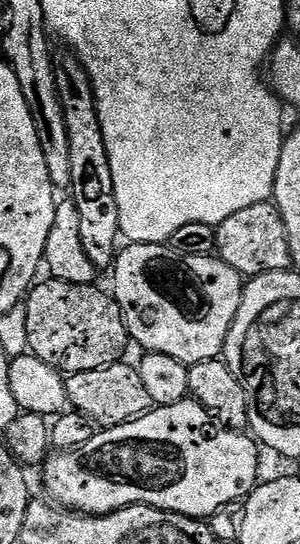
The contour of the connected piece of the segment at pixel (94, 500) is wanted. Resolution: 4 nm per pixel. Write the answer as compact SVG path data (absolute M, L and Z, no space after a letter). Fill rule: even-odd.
M190 398L175 406L154 407L123 426L94 431L91 442L70 452L54 451L43 465L45 488L52 503L87 516L106 516L124 508L146 504L164 512L177 512L180 516L208 518L223 506L236 504L248 497L257 487L257 471L261 468L257 448L258 441L252 435L218 424L202 404Z

